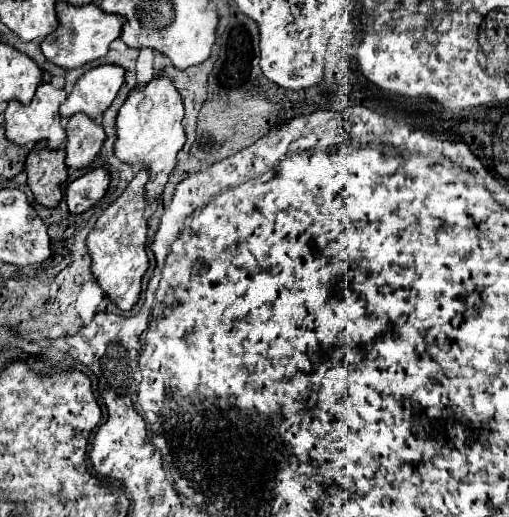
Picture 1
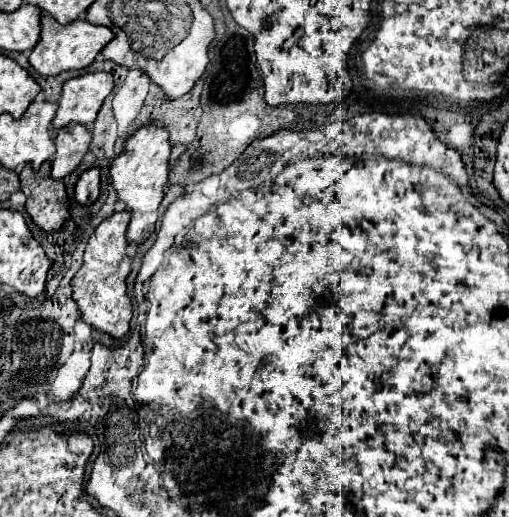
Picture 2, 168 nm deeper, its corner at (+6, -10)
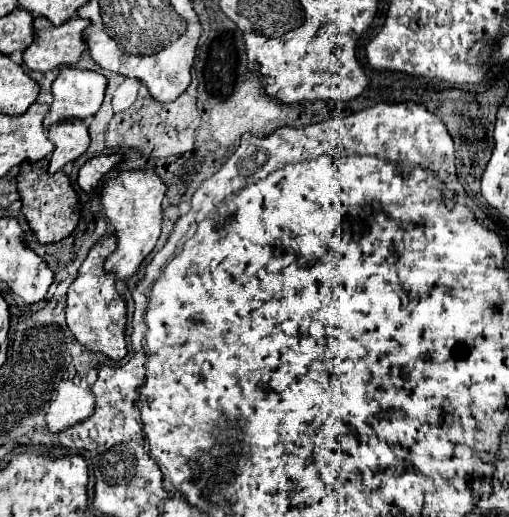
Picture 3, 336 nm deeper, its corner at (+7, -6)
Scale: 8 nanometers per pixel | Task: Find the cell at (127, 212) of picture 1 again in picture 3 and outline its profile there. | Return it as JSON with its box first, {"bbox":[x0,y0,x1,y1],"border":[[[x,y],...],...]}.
{"bbox":[66,233,126,359],"border":[[[114,233],[100,237],[100,241],[90,249],[88,257],[84,259],[78,277],[68,287],[68,307],[66,307],[66,321],[74,339],[78,339],[86,349],[100,351],[110,359],[122,359],[126,349],[126,301],[120,297],[116,289],[116,279],[108,271],[104,271],[104,261],[108,255],[114,253]]]}

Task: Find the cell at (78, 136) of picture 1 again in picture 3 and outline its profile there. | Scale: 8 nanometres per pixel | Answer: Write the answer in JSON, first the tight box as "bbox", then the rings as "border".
{"bbox":[48,119,90,173],"border":[[[72,119],[64,123],[54,123],[48,129],[48,137],[54,143],[54,153],[50,159],[50,173],[56,173],[62,165],[76,161],[90,145],[88,127],[82,119]]]}

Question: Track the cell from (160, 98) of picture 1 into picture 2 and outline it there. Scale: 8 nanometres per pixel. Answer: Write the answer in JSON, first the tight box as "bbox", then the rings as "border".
{"bbox":[111,125,169,245],"border":[[[161,125],[141,127],[133,137],[125,143],[125,153],[115,157],[111,165],[111,181],[117,191],[119,201],[125,203],[125,209],[131,211],[131,223],[127,227],[127,241],[141,245],[149,239],[157,225],[157,209],[163,199],[163,189],[169,177],[169,141],[167,131]]]}

